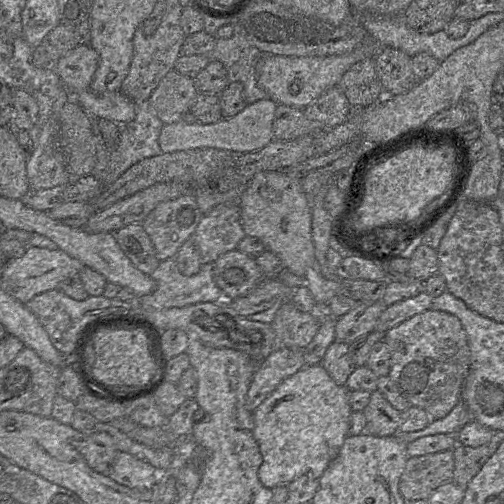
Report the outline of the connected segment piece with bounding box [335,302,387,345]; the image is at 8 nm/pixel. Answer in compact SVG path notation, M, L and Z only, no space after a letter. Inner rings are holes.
M381 302L358 304L336 319L335 341L350 345L356 339L373 332L385 308Z

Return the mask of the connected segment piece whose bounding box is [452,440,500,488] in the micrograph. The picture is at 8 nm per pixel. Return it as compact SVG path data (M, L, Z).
M491 440L478 447L456 445L452 450L454 457L454 475L452 481L465 488L486 461L495 453L499 444L499 442Z

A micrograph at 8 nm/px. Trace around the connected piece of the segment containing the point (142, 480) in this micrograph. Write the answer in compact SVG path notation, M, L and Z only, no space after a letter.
M118 451L108 476L121 485L146 491L157 482L159 472L148 462Z

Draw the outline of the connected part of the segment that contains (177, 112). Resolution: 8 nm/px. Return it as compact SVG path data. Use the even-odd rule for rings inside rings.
M172 70L160 81L149 102L164 125L173 124L190 111L198 94L193 79Z

